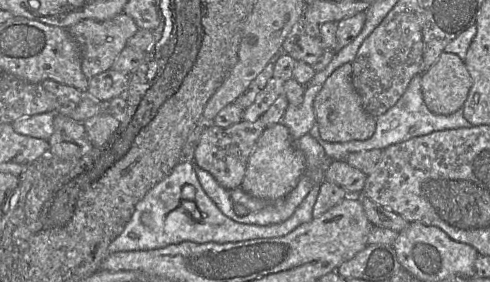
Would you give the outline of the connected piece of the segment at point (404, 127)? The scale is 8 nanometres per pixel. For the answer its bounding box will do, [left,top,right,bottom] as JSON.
[308,74,473,160]

